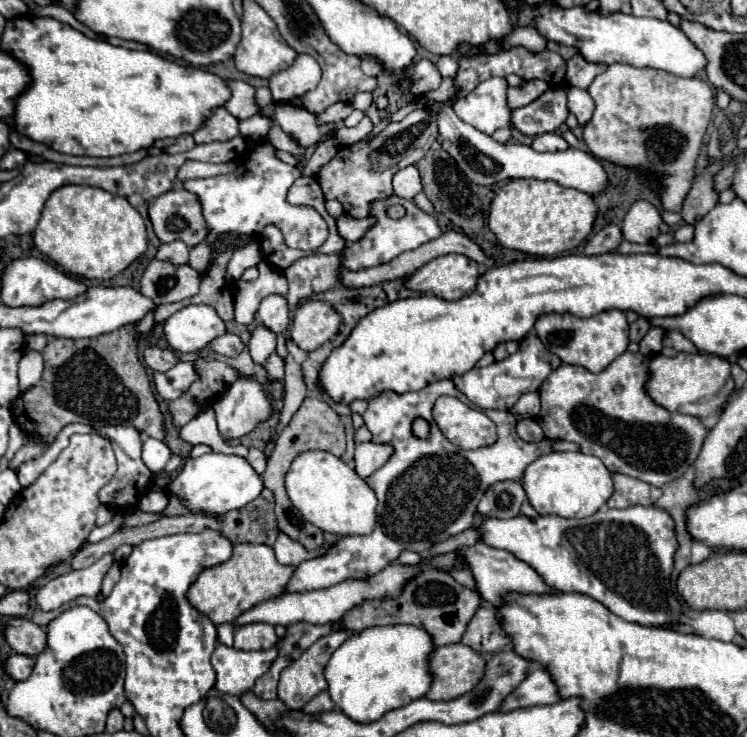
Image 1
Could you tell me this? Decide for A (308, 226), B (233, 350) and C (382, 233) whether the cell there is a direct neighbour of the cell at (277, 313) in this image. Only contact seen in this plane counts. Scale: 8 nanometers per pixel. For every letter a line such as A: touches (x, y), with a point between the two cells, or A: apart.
A: apart
B: apart
C: apart

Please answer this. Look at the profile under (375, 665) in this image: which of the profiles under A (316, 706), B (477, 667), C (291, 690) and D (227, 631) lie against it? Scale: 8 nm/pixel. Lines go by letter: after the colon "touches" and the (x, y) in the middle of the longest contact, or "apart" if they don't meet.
A: touches (330, 697)
B: touches (431, 671)
C: touches (329, 660)
D: apart

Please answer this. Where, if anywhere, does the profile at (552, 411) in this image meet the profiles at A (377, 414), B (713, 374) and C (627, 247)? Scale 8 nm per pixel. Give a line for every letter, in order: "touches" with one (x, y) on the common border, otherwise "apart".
A: touches (551, 438)
B: touches (658, 403)
C: apart

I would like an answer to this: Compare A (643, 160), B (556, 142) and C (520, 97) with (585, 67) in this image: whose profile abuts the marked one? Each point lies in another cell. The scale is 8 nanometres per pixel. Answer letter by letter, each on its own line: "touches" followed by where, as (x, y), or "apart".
A: touches (595, 77)
B: apart
C: apart

